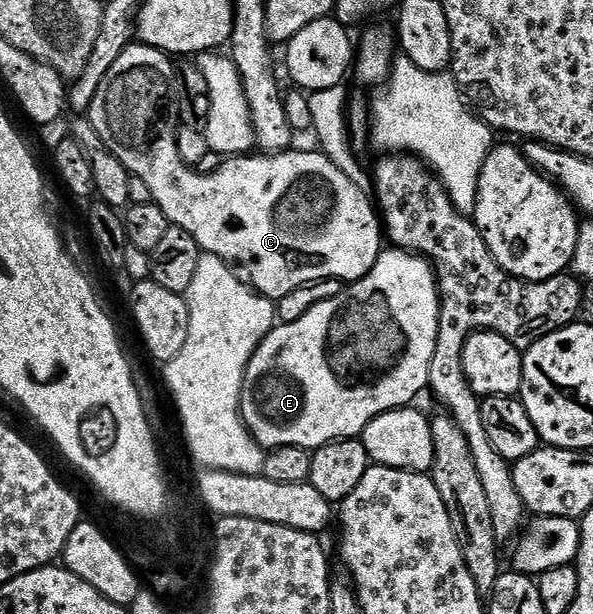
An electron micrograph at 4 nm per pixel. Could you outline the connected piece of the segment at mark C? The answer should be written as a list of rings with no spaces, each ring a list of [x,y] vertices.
[[[140,43],[129,45],[127,51],[123,51],[123,55],[119,55],[119,59],[115,59],[115,63],[111,66],[111,71],[107,71],[103,83],[99,83],[99,91],[87,114],[87,120],[93,125],[93,130],[99,135],[101,142],[119,159],[119,163],[123,163],[123,167],[127,167],[132,176],[143,179],[143,183],[147,183],[147,191],[151,191],[153,204],[161,208],[163,215],[167,215],[169,224],[178,225],[183,231],[187,231],[187,235],[191,235],[191,239],[195,239],[195,243],[199,243],[199,247],[204,252],[226,261],[232,267],[234,275],[244,285],[270,299],[286,297],[291,295],[291,291],[304,285],[312,285],[315,281],[335,280],[342,283],[352,283],[360,277],[366,277],[372,271],[374,263],[377,262],[377,256],[381,254],[383,248],[382,218],[370,198],[369,201],[365,198],[363,193],[365,191],[355,182],[349,180],[345,172],[339,167],[335,167],[335,163],[331,163],[331,159],[326,157],[324,153],[320,151],[314,151],[314,153],[286,151],[256,155],[257,157],[253,157],[254,155],[233,155],[225,159],[222,165],[211,174],[199,174],[190,166],[185,165],[183,159],[179,159],[177,130],[181,119],[181,87],[177,84],[177,70],[174,62],[169,61],[172,61],[170,54],[162,53],[160,49],[155,47]]]

